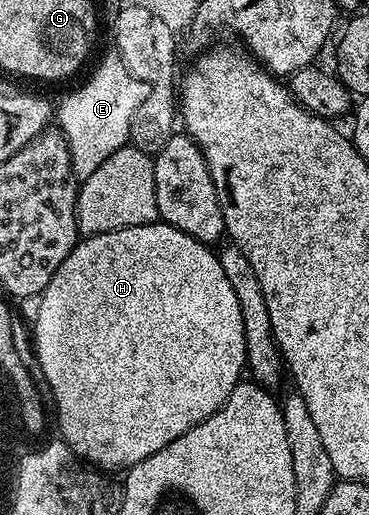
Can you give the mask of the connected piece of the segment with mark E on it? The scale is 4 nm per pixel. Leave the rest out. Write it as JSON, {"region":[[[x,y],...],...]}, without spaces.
{"region":[[[110,50],[85,84],[71,91],[59,106],[57,104],[57,124],[67,141],[71,167],[76,179],[87,179],[93,172],[97,172],[97,168],[113,152],[128,145],[132,116],[150,91],[151,85],[135,78],[124,64],[121,55],[115,50]]]}

